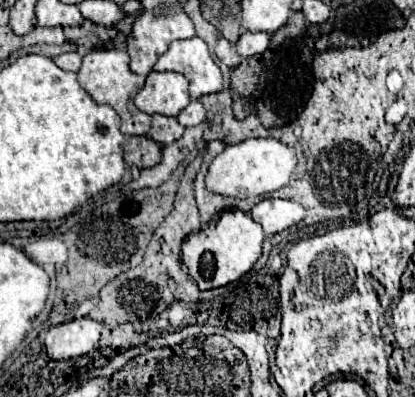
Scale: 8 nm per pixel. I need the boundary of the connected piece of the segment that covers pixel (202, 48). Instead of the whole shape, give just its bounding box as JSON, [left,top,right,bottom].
[154,37,222,99]

